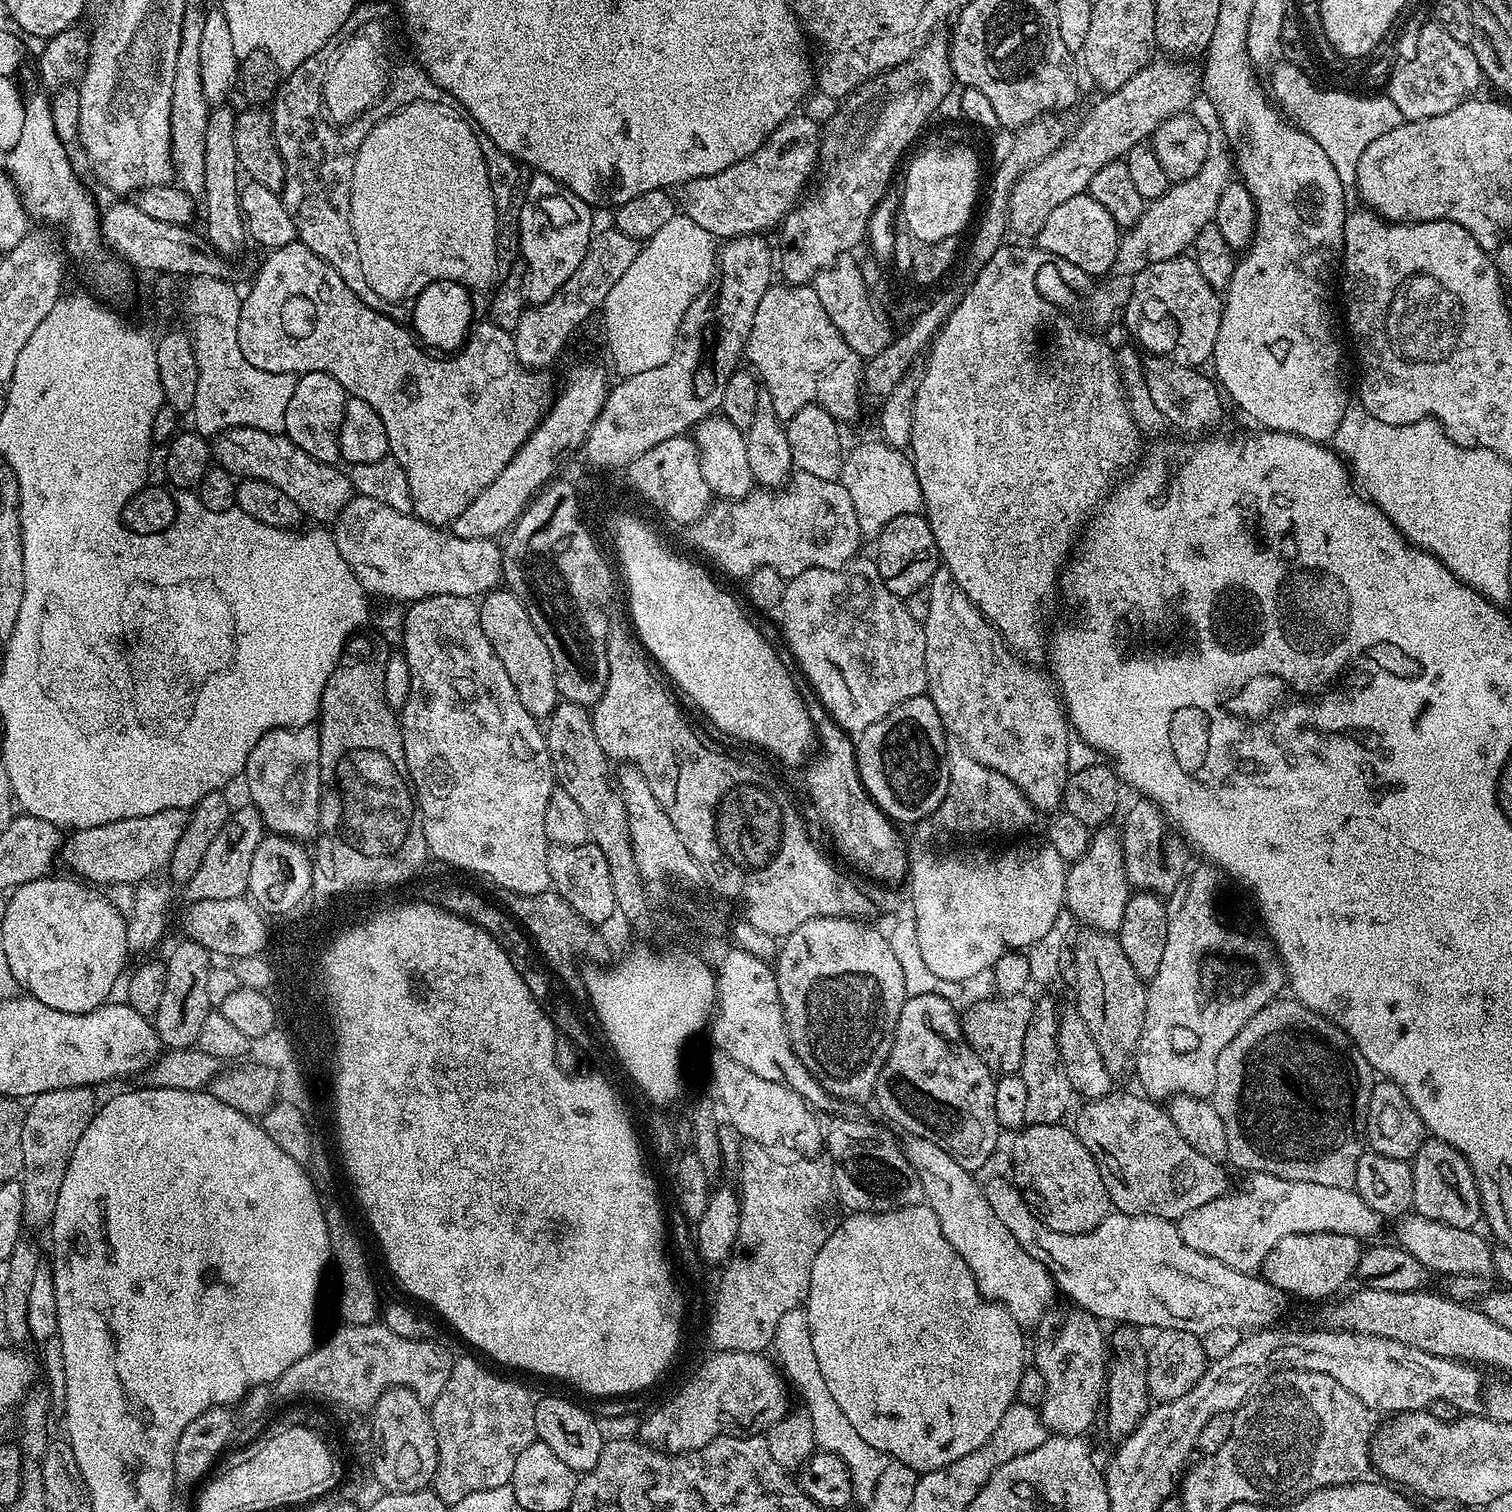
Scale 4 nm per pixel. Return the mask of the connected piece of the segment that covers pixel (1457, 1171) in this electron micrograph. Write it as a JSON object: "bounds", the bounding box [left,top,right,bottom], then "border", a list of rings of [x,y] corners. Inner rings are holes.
{"bounds":[1410,1138,1481,1229],"border":[[[1435,1138],[1425,1139],[1423,1146],[1418,1150],[1418,1154],[1410,1162],[1412,1165],[1412,1177],[1414,1178],[1414,1198],[1412,1206],[1415,1215],[1425,1216],[1434,1222],[1444,1223],[1446,1226],[1455,1228],[1475,1229],[1481,1219],[1480,1196],[1476,1193],[1476,1180],[1472,1177],[1472,1169],[1468,1166],[1468,1161],[1454,1146]]]}

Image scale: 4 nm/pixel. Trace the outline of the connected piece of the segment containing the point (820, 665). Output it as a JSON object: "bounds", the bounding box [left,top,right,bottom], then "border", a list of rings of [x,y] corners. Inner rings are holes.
{"bounds":[778,558,928,734],"border":[[[853,558],[841,568],[807,568],[802,574],[791,577],[785,583],[784,593],[780,598],[780,606],[778,615],[780,615],[780,632],[784,635],[787,651],[791,653],[791,659],[804,671],[803,679],[811,684],[816,696],[824,704],[824,709],[828,711],[838,722],[838,726],[842,726],[844,731],[849,734],[859,734],[866,730],[866,726],[870,726],[874,722],[881,720],[894,706],[898,706],[902,702],[906,702],[906,698],[914,698],[915,696],[925,695],[928,687],[928,679],[926,678],[926,662],[924,661],[924,629],[921,621],[912,617],[912,612],[907,608],[905,601],[899,596],[895,596],[890,590],[886,590],[886,586],[882,582],[882,578],[878,574],[875,563],[871,559],[860,560],[861,558]]]}

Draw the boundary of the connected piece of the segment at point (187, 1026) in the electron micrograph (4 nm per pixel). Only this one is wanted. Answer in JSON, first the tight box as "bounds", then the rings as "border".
{"bounds":[154,938,214,1049],"border":[[[187,938],[181,941],[181,944],[174,945],[172,953],[166,956],[166,991],[162,993],[162,1003],[154,1017],[154,1027],[160,1035],[160,1043],[169,1049],[193,1047],[202,1031],[202,1025],[214,1008],[206,987],[208,971],[214,966],[213,957],[198,942]]]}

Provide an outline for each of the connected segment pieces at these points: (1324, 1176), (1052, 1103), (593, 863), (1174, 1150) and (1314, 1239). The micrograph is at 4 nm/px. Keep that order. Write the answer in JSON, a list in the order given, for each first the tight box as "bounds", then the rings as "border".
[{"bounds":[1211,998,1374,1189],"border":[[[1277,998],[1269,1002],[1265,1008],[1258,1010],[1234,1038],[1218,1054],[1216,1063],[1216,1081],[1211,1094],[1214,1110],[1218,1110],[1218,1118],[1222,1118],[1222,1127],[1226,1130],[1227,1163],[1241,1168],[1241,1173],[1251,1174],[1265,1172],[1278,1178],[1286,1178],[1290,1182],[1318,1182],[1318,1186],[1334,1186],[1351,1189],[1356,1182],[1356,1163],[1362,1151],[1364,1140],[1364,1115],[1370,1102],[1370,1090],[1374,1083],[1372,1067],[1352,1047],[1347,1039],[1337,1035],[1338,1029],[1332,1021],[1322,1018],[1310,1011],[1305,1004],[1295,998]]]},{"bounds":[1019,1016,1074,1125],"border":[[[1032,1016],[1028,1023],[1028,1029],[1024,1035],[1024,1049],[1022,1050],[1022,1062],[1020,1063],[1019,1076],[1022,1082],[1026,1082],[1026,1118],[1025,1125],[1029,1124],[1059,1124],[1068,1112],[1068,1103],[1074,1100],[1074,1093],[1070,1082],[1064,1073],[1064,1067],[1060,1065],[1060,1055],[1056,1045],[1056,1021],[1058,1016]]]},{"bounds":[548,842,617,926],"border":[[[589,842],[578,846],[551,845],[548,850],[548,869],[552,879],[551,887],[582,918],[594,925],[604,926],[611,916],[617,915],[610,870],[606,867],[606,857],[596,844]]]},{"bounds":[1074,1092,1229,1222],"border":[[[1120,1092],[1109,1094],[1107,1096],[1099,1096],[1096,1099],[1089,1099],[1088,1104],[1076,1116],[1076,1124],[1074,1123],[1074,1131],[1077,1138],[1082,1142],[1082,1146],[1086,1146],[1086,1150],[1090,1150],[1090,1154],[1094,1158],[1094,1162],[1098,1166],[1098,1174],[1102,1174],[1102,1182],[1108,1191],[1108,1198],[1111,1207],[1117,1212],[1125,1212],[1131,1216],[1160,1216],[1163,1220],[1173,1222],[1179,1221],[1181,1216],[1185,1216],[1190,1210],[1194,1210],[1198,1206],[1205,1205],[1206,1202],[1223,1195],[1229,1189],[1228,1176],[1220,1169],[1221,1165],[1215,1160],[1206,1158],[1202,1154],[1198,1154],[1198,1150],[1194,1150],[1190,1146],[1190,1142],[1186,1142],[1186,1138],[1182,1138],[1182,1134],[1178,1134],[1178,1126],[1174,1126],[1171,1115],[1167,1111],[1164,1112],[1159,1103],[1151,1098],[1145,1098],[1143,1095],[1135,1096],[1132,1092]]]},{"bounds":[1262,1232,1361,1300],"border":[[[1322,1232],[1290,1234],[1266,1254],[1262,1265],[1262,1278],[1289,1297],[1324,1300],[1327,1296],[1334,1295],[1348,1279],[1356,1276],[1361,1251],[1361,1241],[1355,1237]]]}]

